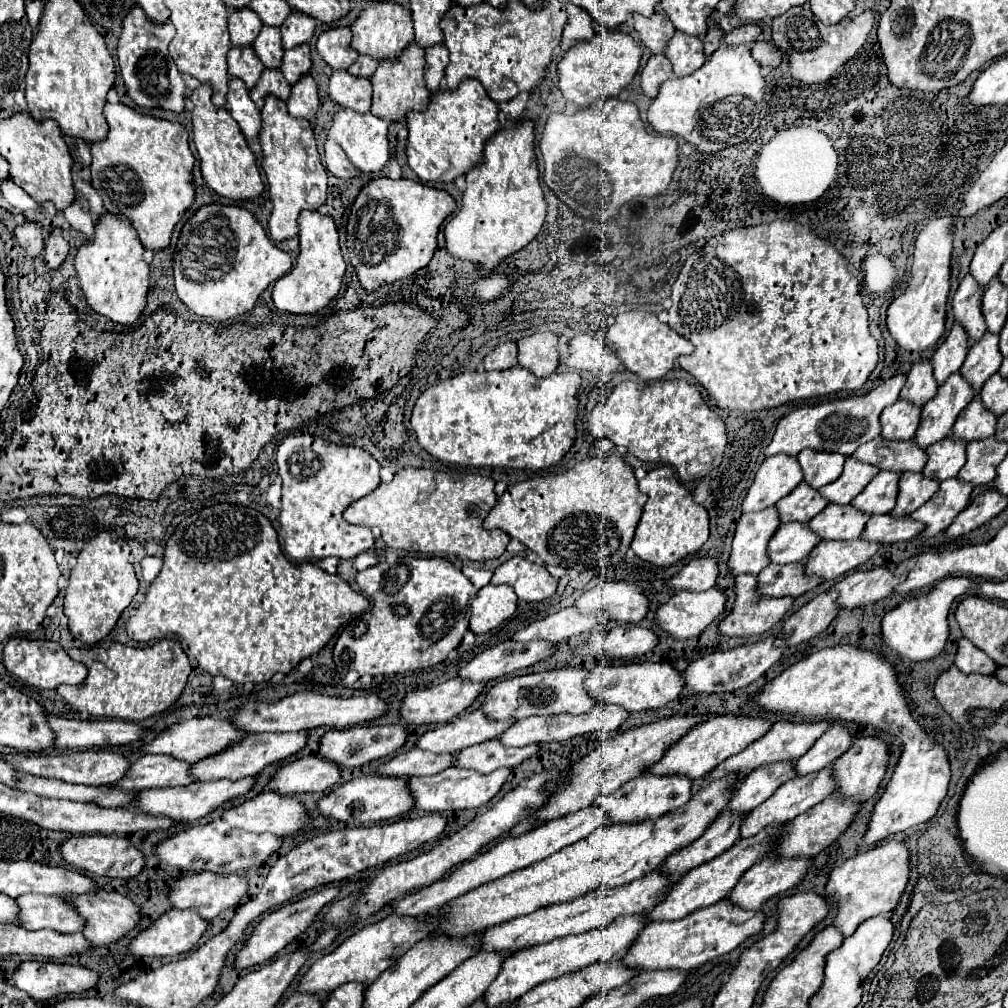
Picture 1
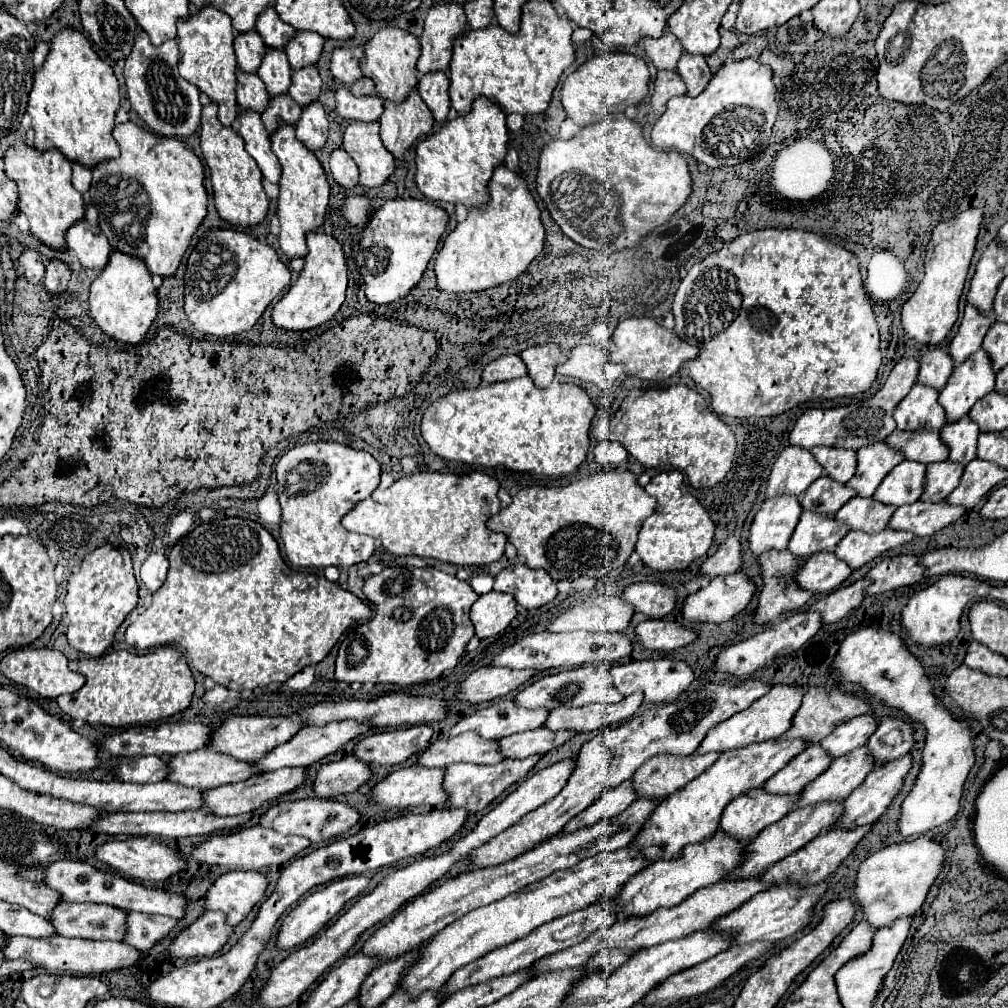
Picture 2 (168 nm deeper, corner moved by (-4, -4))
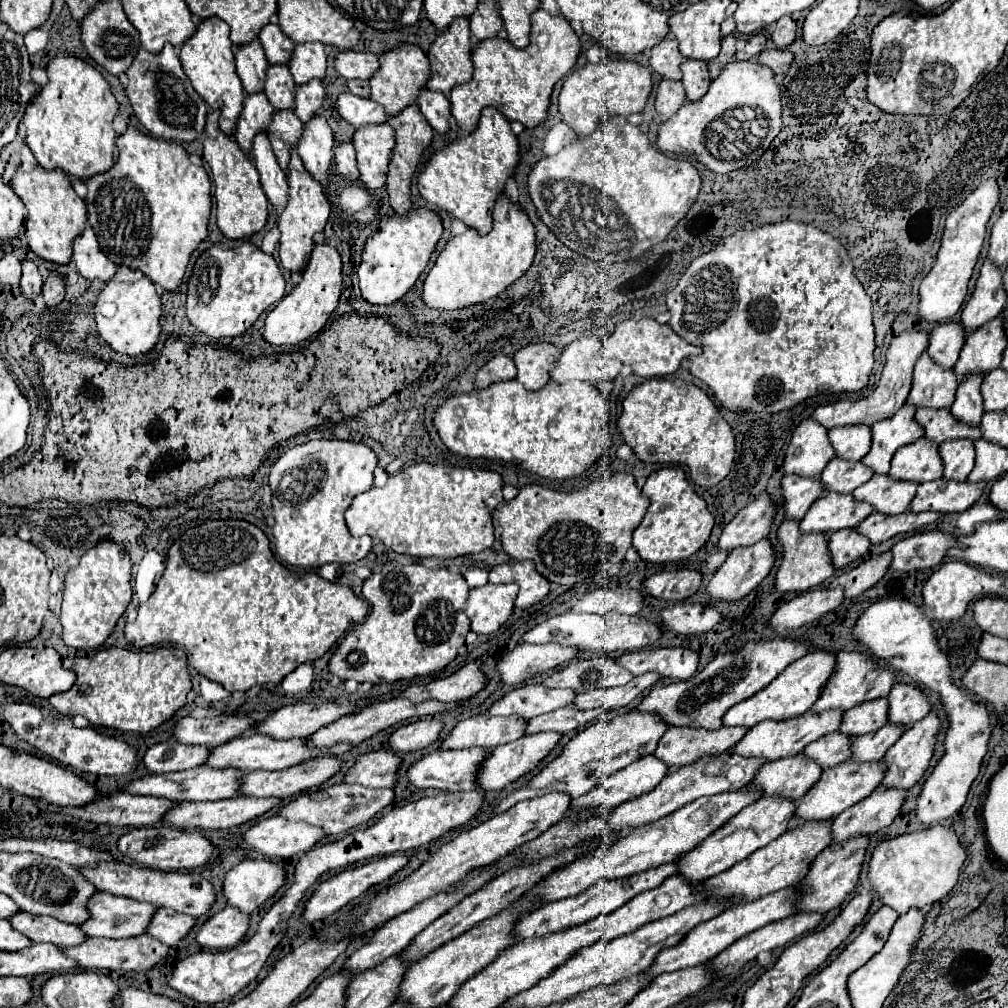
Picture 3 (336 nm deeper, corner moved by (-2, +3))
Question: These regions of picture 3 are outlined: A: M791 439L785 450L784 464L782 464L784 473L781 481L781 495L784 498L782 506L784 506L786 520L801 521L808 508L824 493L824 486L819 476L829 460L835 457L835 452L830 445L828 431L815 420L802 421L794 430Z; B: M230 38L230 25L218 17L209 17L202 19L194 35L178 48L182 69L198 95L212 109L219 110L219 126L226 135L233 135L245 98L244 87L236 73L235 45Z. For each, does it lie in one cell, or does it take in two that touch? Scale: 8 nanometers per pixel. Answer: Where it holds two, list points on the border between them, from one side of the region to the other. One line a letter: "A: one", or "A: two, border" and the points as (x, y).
A: two, border (784, 475), (796, 474), (805, 477), (818, 477)
B: one

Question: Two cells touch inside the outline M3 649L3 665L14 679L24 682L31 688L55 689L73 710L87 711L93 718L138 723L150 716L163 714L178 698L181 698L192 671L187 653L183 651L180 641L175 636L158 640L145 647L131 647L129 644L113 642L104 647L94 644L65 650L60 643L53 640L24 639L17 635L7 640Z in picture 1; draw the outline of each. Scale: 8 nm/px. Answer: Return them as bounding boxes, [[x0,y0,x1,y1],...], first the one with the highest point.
[[3,636,87,690],[58,636,192,722]]

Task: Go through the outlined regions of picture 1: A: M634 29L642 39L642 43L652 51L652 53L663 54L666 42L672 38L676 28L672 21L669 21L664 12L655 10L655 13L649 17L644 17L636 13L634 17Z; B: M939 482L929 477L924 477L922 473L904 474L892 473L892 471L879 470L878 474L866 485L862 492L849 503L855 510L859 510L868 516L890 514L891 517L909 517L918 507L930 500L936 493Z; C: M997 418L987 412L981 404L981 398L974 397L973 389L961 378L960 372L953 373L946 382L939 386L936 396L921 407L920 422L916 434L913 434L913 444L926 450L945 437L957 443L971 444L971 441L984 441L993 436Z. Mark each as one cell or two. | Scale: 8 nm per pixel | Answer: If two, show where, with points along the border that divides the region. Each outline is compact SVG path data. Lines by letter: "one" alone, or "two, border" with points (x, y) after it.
A: one
B: two, border (901, 474), (897, 483), (895, 503), (889, 511), (890, 513)
C: two, border (974, 397), (955, 418), (950, 430), (951, 435)

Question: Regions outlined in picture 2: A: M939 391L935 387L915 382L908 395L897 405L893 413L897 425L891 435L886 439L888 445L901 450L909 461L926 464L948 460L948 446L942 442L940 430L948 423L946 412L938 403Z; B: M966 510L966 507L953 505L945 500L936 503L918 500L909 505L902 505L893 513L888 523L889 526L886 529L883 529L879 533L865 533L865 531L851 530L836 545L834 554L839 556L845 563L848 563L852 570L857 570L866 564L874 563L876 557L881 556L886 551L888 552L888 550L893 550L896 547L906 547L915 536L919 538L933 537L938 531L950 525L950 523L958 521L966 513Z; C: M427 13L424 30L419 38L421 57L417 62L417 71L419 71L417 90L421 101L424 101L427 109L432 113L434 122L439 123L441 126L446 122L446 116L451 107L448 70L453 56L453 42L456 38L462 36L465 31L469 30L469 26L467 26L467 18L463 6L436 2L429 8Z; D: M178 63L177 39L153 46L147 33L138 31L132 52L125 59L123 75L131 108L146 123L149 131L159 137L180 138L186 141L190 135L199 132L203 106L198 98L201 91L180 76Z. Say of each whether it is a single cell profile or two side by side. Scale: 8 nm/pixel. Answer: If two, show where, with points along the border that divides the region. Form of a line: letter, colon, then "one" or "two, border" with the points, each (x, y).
A: two, border (896, 428), (900, 430), (917, 430), (919, 428), (931, 427), (939, 430)
B: two, border (889, 526), (908, 530), (914, 536)
C: two, border (447, 72), (436, 71), (419, 74)
D: one

